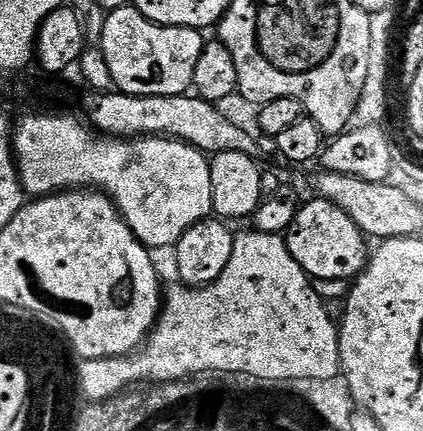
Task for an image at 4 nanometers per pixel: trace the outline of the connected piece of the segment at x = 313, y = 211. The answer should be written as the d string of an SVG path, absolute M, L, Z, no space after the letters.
M316 198L310 204L302 203L297 217L289 227L287 243L295 262L314 281L349 280L361 275L369 263L371 248L365 245L367 236L351 217L330 200Z

